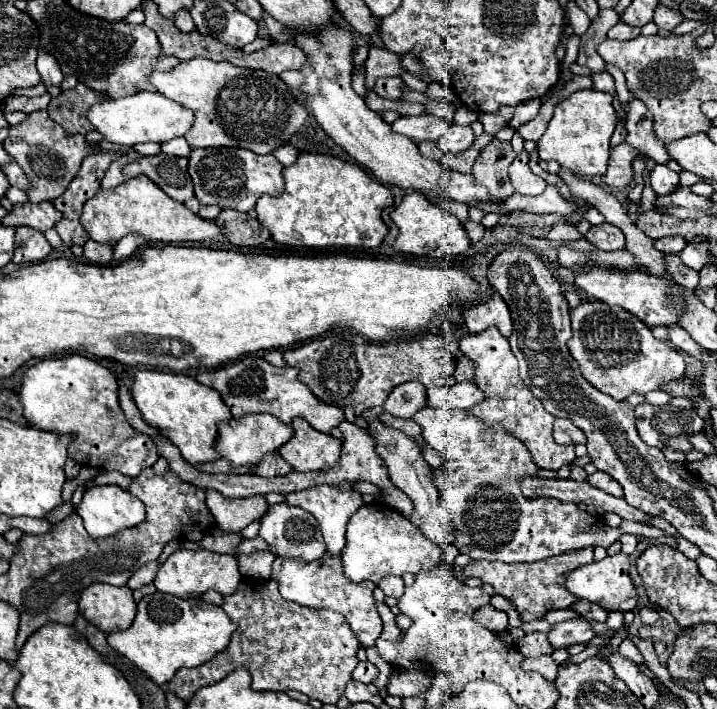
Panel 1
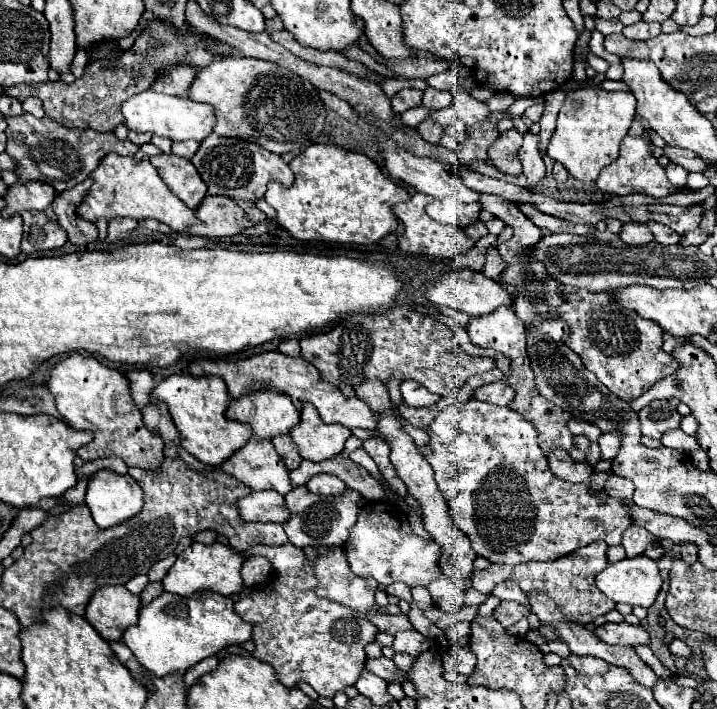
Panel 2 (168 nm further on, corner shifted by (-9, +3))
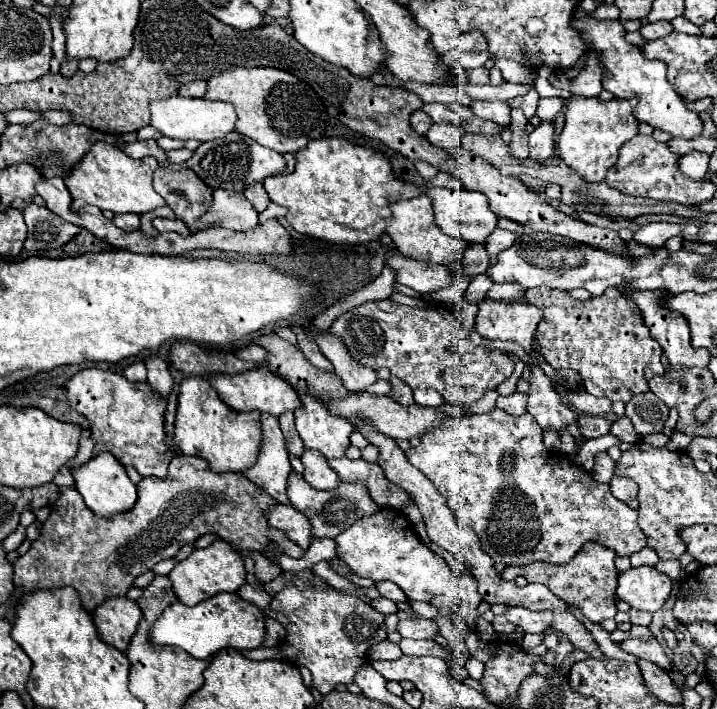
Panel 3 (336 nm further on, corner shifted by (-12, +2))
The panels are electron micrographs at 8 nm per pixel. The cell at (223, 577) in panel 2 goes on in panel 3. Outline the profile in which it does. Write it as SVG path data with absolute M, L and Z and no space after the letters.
M214 541L210 543L206 549L196 549L190 553L188 559L184 559L182 563L178 563L170 575L172 585L174 585L174 593L178 595L178 599L184 605L196 605L200 601L206 601L208 597L228 591L228 593L236 593L238 587L244 585L244 577L246 577L246 569L244 569L244 561L242 557L226 543L226 541Z

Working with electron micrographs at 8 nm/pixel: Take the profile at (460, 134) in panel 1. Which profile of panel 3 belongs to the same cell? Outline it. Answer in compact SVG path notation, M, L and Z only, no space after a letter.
M432 125L426 133L426 139L440 147L440 149L446 149L446 151L452 151L452 149L458 149L460 147L460 141L462 141L462 129L456 127L456 125Z

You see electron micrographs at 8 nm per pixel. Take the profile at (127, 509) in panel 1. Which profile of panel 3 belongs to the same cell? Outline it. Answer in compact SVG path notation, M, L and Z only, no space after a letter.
M100 453L96 457L92 457L90 461L86 461L80 467L72 467L72 475L74 475L74 483L78 493L82 495L84 503L102 517L114 515L114 513L122 513L134 507L138 495L136 495L136 485L128 479L126 469L122 467L122 463L112 455L112 453Z

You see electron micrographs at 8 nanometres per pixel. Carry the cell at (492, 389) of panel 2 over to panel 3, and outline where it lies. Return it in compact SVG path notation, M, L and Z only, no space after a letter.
M512 393L510 397L498 397L498 409L510 413L510 415L524 415L526 413L526 393Z

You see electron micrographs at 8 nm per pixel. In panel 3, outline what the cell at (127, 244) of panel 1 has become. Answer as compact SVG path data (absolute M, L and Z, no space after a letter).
M158 217L158 219L154 219L152 223L154 223L154 227L156 227L160 233L162 233L162 231L174 231L174 233L180 233L180 235L184 235L184 237L190 235L190 229L188 229L180 219L162 219L162 217Z

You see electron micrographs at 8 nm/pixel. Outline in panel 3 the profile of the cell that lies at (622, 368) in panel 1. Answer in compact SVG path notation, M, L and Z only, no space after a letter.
M546 287L528 289L524 295L528 303L544 311L544 321L534 335L542 357L554 369L574 369L586 393L626 403L634 395L648 391L648 365L656 375L665 373L660 363L663 354L660 345L652 341L648 327L644 327L640 309L630 299L624 299L620 289L608 287L600 297L590 297L586 301L572 299L562 289Z

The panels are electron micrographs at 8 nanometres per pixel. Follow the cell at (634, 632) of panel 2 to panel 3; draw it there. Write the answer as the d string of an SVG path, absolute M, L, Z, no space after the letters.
M640 637L640 639L626 639L620 643L620 647L640 659L648 659L654 665L658 665L664 671L672 671L672 661L670 657L664 653L662 645L654 639L654 637Z

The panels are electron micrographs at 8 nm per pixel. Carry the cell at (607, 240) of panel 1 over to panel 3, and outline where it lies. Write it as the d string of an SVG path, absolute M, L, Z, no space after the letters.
M646 223L634 233L634 241L648 247L664 247L672 237L682 237L682 227L672 223Z

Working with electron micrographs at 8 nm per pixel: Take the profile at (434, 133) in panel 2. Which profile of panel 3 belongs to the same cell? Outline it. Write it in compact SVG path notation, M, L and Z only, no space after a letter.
M418 109L418 111L414 111L414 113L410 115L410 125L412 125L412 129L414 129L418 135L424 135L424 133L430 129L432 119L430 119L422 109Z

